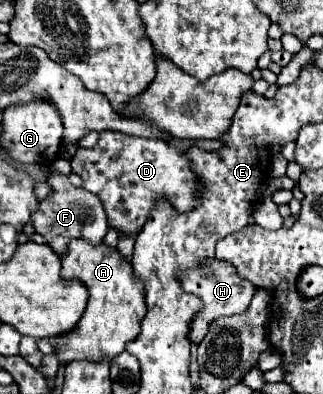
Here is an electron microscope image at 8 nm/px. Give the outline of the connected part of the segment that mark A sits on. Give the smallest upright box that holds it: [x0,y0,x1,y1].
[52,239,146,365]

